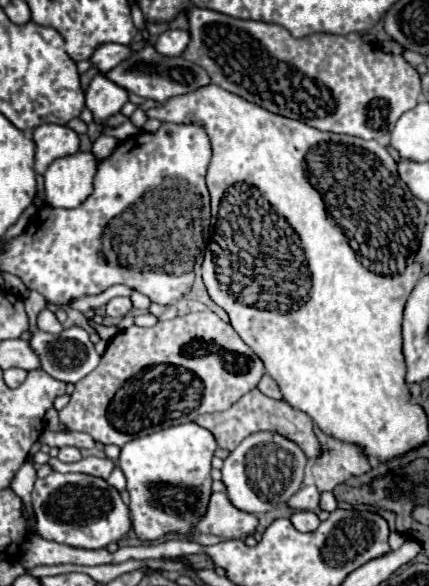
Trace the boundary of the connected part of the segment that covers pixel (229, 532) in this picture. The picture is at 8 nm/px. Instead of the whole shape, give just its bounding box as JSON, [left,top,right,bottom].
[192,492,256,538]

